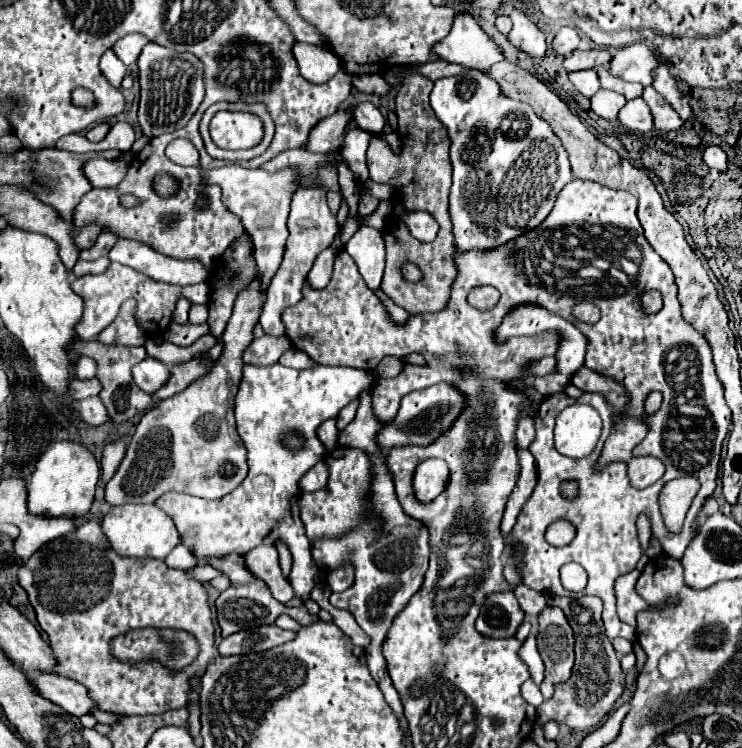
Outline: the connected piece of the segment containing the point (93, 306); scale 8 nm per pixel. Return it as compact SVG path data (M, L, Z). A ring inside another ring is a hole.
M110 267L102 275L76 277L72 283L72 289L74 289L74 293L78 293L84 299L84 315L82 315L80 323L76 325L76 333L80 335L82 341L92 341L102 329L106 329L118 317L120 307L128 299L136 301L136 321L138 321L140 329L148 337L158 337L170 325L178 299L184 297L190 303L202 305L202 303L208 303L208 295L210 295L210 285L206 285L206 283L192 285L192 287L178 287L178 285L160 283L150 277L144 277L142 273L134 271L132 267Z

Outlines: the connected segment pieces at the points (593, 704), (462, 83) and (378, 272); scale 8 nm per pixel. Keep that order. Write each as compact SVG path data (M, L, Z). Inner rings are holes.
M552 595L552 605L560 605L566 613L568 621L572 621L572 629L576 633L576 669L566 683L556 685L554 697L544 701L538 713L538 725L544 727L548 721L556 721L558 725L566 725L572 731L588 731L598 725L604 715L616 703L616 695L622 693L624 671L620 669L620 661L616 651L612 649L610 639L606 637L602 623L602 601L596 597L578 597L578 599L556 599Z
M480 71L436 79L430 105L450 139L454 169L450 219L456 245L488 249L538 227L560 189L574 179L568 155L550 125L538 119L526 103L504 97L496 81Z
M360 227L354 237L354 263L366 285L380 285L384 275L384 239L382 231Z

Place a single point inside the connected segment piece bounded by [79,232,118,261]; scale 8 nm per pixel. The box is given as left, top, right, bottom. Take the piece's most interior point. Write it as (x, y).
(105, 241)

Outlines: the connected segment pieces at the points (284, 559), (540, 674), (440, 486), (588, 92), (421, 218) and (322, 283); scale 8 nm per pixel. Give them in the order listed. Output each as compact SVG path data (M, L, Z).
M276 543L278 547L278 553L280 553L280 567L282 567L282 573L284 577L290 573L290 565L292 565L292 555L288 551L288 547L284 547L284 543Z
M536 631L526 639L518 651L519 657L528 665L530 676L536 684L539 684L545 677L544 664L537 648Z
M426 459L418 465L414 473L414 491L416 497L424 503L432 501L436 495L440 495L448 481L448 465L440 459Z
M596 69L572 71L572 73L568 73L568 77L574 83L576 91L580 91L586 97L592 97L600 89L600 81L598 81L598 75L596 75Z
M412 211L412 213L404 213L404 223L408 225L410 233L418 239L418 241L434 241L436 233L438 233L438 223L434 221L434 217L426 211Z
M339 231L334 242L317 256L315 264L310 270L311 275L308 275L307 281L314 289L323 289L331 279L334 257L338 252L338 248L341 248L340 234Z

